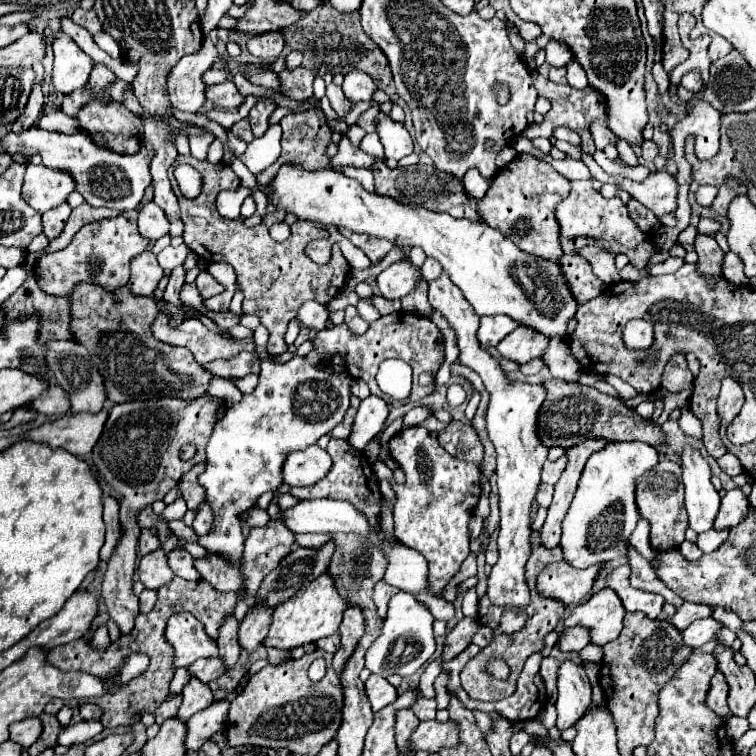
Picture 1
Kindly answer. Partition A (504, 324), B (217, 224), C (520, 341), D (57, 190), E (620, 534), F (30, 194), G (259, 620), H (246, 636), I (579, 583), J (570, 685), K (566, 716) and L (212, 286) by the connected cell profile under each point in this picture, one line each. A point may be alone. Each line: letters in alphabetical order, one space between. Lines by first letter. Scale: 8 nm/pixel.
A
B
C
D F
E
G H
I
J K
L

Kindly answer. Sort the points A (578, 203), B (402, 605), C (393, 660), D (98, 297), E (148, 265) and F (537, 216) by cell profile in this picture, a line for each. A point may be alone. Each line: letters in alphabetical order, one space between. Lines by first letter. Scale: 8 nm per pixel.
A
B C
D
E
F

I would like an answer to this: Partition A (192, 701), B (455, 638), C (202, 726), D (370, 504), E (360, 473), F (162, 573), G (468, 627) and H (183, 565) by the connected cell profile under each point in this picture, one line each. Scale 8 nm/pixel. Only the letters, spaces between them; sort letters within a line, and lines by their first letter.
A
B G
C
D E
F
H

